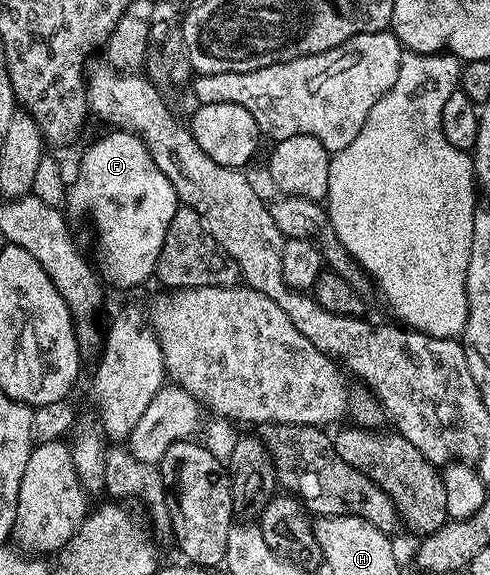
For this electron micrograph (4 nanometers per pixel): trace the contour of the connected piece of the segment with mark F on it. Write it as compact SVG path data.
M110 130L96 141L78 164L78 177L68 188L68 208L87 212L98 231L98 252L108 281L118 288L134 288L158 270L164 234L180 201L172 182L164 178L146 143L134 132Z

